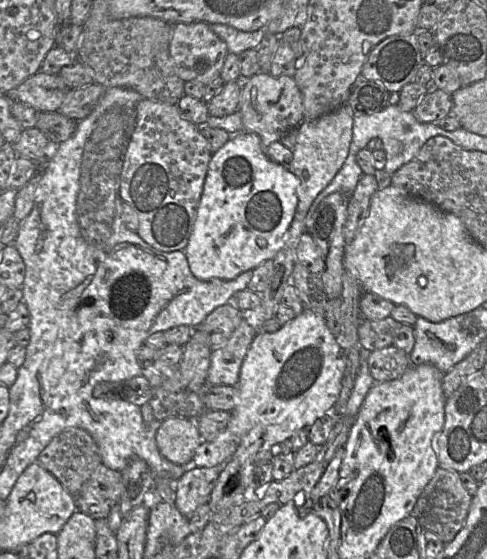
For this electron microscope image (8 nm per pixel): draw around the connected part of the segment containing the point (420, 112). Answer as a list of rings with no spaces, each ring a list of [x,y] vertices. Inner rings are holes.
[[[429,87],[413,113],[423,123],[436,123],[451,114],[452,94]]]

